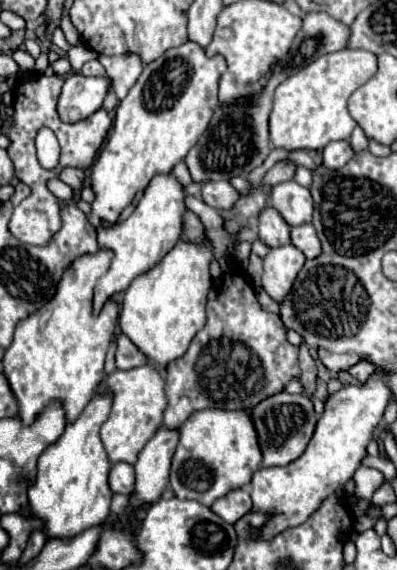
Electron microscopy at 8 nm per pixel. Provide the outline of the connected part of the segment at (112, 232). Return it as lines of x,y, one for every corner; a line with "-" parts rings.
157,174
149,186
143,192
143,198
139,200
133,214
107,230
97,230
97,240
101,248
109,248
115,252
109,270
99,278
95,288
95,314
101,310
101,306
117,292
127,290
129,284
143,272
147,272
151,266
155,266
181,238
183,232
183,214
187,210
185,206
185,186
173,176
173,174

